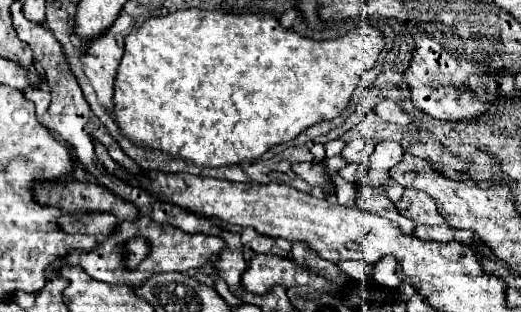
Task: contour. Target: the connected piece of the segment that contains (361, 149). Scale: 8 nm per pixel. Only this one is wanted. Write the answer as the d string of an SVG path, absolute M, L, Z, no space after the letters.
M359 137L359 139L353 139L351 143L345 145L345 149L341 151L341 157L347 163L361 163L361 161L365 161L373 153L373 147L375 147L373 139Z

